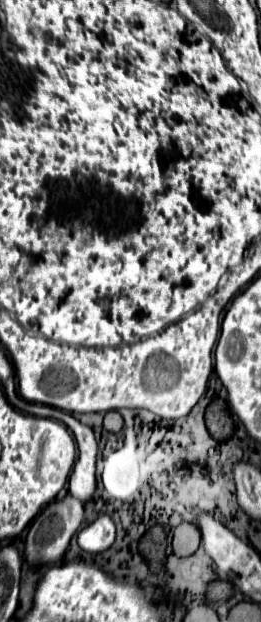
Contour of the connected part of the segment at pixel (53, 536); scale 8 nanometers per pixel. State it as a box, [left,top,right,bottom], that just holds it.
[25,493,83,565]

